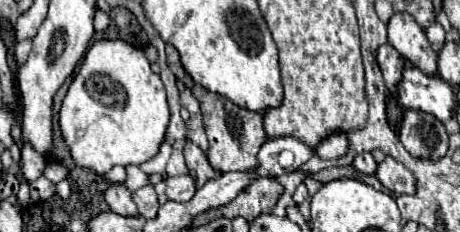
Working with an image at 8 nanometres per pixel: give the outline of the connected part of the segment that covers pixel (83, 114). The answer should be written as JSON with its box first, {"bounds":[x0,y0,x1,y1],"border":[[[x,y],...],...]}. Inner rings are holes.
{"bounds":[59,39,169,175],"border":[[[119,39],[93,43],[59,111],[59,127],[75,163],[99,175],[105,175],[113,165],[129,165],[129,163],[141,165],[159,151],[167,123],[169,123],[169,107],[165,99],[165,89],[159,75],[151,71],[145,53]]]}

